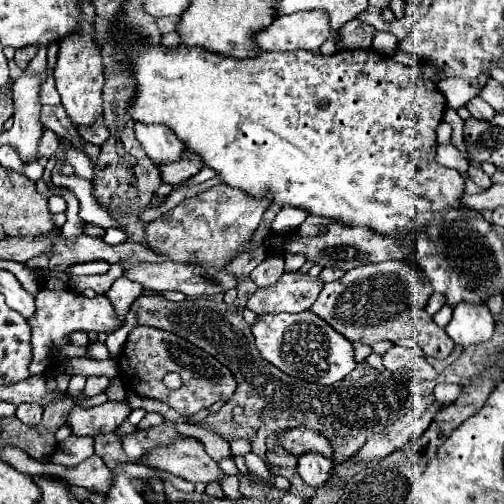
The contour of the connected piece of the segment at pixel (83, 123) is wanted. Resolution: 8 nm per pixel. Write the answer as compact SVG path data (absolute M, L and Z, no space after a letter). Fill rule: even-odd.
M84 1L82 5L84 21L82 29L76 35L70 35L62 39L60 49L58 49L58 63L54 69L54 79L56 79L56 89L62 97L62 105L72 121L74 127L92 127L96 119L102 115L102 85L104 85L104 75L102 75L102 61L96 51L96 45L92 43L92 19L94 19L94 7Z

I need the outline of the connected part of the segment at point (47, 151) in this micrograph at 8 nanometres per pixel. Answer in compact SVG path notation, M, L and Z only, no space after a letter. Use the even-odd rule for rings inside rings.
M46 129L44 131L44 137L42 137L42 143L40 143L40 151L38 151L38 155L40 157L46 157L46 159L50 159L52 155L54 155L54 151L58 149L58 143L56 143L56 135L50 131L50 129Z

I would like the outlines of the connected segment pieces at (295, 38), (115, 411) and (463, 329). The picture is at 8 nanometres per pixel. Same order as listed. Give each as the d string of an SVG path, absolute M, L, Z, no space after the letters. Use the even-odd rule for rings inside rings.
M302 11L292 15L276 15L274 21L252 35L254 43L264 51L316 51L330 35L326 11Z
M128 399L124 401L106 401L104 405L82 409L74 407L68 415L70 427L74 435L98 435L98 433L112 433L116 431L124 419L130 415Z
M462 303L462 307L456 307L452 321L446 325L446 333L462 349L490 341L494 335L494 329L496 329L496 323L488 307L472 307L468 303Z

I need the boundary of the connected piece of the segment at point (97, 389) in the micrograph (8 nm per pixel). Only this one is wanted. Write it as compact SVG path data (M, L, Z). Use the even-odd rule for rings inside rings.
M88 377L86 381L86 387L84 387L84 393L76 399L84 399L84 397L92 397L92 395L98 395L102 391L106 391L110 379L108 377Z

